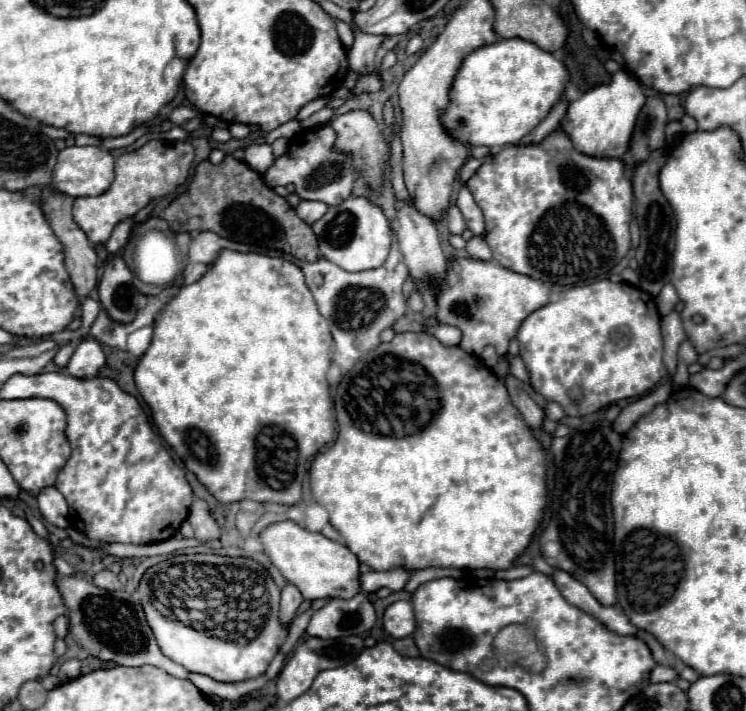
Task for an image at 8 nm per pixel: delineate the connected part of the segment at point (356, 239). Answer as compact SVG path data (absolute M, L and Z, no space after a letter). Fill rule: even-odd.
M350 196L338 206L330 206L324 218L312 224L312 230L318 236L320 254L346 272L362 272L378 268L384 264L390 252L392 230L388 218L384 216L382 208L366 196Z

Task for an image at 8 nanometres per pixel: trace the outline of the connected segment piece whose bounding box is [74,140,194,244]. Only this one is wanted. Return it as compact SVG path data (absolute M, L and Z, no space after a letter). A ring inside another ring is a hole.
M150 140L142 148L126 152L116 158L114 172L116 178L112 186L94 198L76 198L74 200L74 222L84 230L92 244L104 244L114 226L138 210L142 210L152 198L160 200L180 186L194 160L194 148L188 142L170 142L170 140Z

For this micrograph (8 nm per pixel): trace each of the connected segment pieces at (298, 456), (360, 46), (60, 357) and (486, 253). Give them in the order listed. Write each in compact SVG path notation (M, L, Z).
M220 250L218 258L210 264L208 272L194 284L186 284L178 290L178 294L164 306L154 322L154 336L150 348L140 356L140 362L134 372L136 388L142 394L144 402L152 412L152 420L158 426L162 438L174 448L174 452L182 458L186 468L196 474L196 478L208 488L208 492L218 498L222 504L238 502L238 500L254 500L254 502L278 502L278 504L298 504L302 502L302 482L308 472L310 458L326 446L334 438L334 404L328 390L326 372L330 366L330 348L332 334L330 324L318 312L314 296L310 294L302 270L296 264L284 258L272 258L258 252L236 252L236 250Z
M354 28L354 30L356 30L356 34L354 34L354 44L352 44L352 50L348 52L350 70L360 72L360 74L378 72L376 66L374 66L374 56L376 56L378 46L386 40L386 36L366 38L366 34L362 34L358 28Z
M64 344L64 346L58 350L58 354L54 356L54 362L56 362L60 368L66 368L72 352L74 352L74 346L72 346L72 344Z
M468 240L466 252L478 260L492 260L492 252L484 240Z

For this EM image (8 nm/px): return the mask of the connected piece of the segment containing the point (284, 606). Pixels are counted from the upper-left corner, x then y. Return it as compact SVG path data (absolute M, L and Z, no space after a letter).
M290 582L282 588L282 600L280 600L280 620L284 624L290 624L294 620L294 614L298 606L302 604L302 594L296 586L290 586Z

